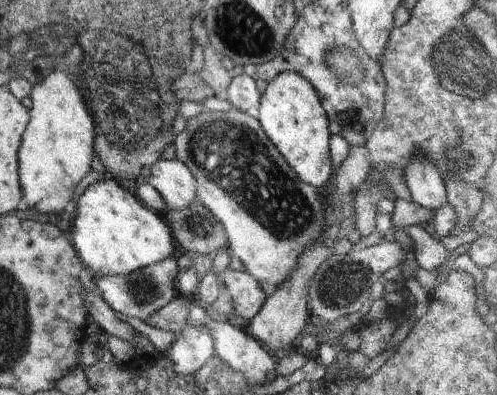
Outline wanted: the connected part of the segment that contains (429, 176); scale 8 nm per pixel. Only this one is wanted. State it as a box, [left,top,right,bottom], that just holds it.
[403,154,447,212]

